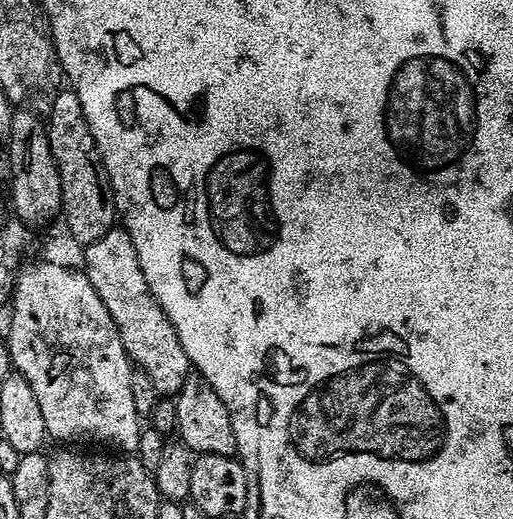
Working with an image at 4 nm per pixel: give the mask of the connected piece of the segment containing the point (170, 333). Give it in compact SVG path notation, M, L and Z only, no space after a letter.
M113 227L82 252L82 272L87 274L89 283L93 283L93 291L101 295L101 303L105 303L109 315L113 315L113 323L119 329L128 357L149 375L149 379L153 379L153 387L160 395L177 395L193 366L173 323L157 303L141 271L133 239L126 229Z

